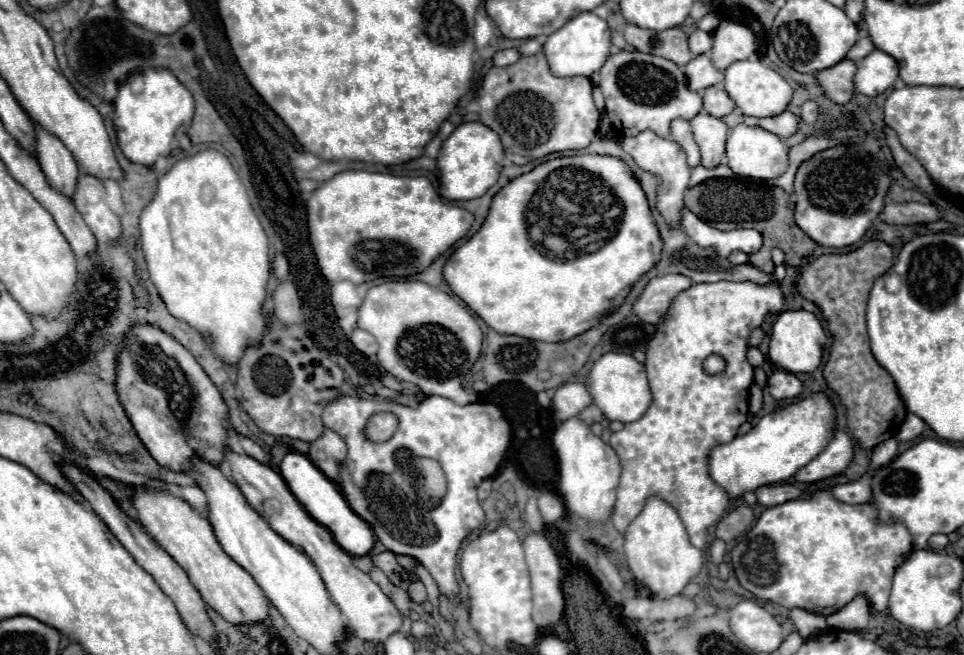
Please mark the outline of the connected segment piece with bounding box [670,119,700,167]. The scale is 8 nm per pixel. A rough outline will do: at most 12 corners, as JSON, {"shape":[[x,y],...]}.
{"shape":[[672,121],[672,139],[686,151],[690,167],[700,165],[700,151],[688,121]]}

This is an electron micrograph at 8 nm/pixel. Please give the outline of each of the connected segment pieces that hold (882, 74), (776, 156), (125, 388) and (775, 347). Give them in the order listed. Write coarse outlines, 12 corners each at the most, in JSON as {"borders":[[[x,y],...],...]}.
{"borders":[[[874,49],[858,63],[856,93],[876,97],[898,79],[898,63]],[[738,125],[726,141],[740,177],[774,179],[788,167],[780,137]],[[132,325],[114,387],[160,465],[222,461],[228,409],[194,355]],[[809,311],[778,315],[768,359],[792,373],[822,363],[826,333]]]}

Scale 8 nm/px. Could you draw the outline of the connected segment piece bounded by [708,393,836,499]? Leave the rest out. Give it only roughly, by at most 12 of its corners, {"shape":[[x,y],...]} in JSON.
{"shape":[[822,393],[710,451],[730,499],[788,481],[826,447]]}

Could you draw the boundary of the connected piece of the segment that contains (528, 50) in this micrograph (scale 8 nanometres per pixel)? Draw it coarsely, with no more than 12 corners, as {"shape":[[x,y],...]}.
{"shape":[[528,39],[518,49],[520,55],[542,51],[540,39]]}

